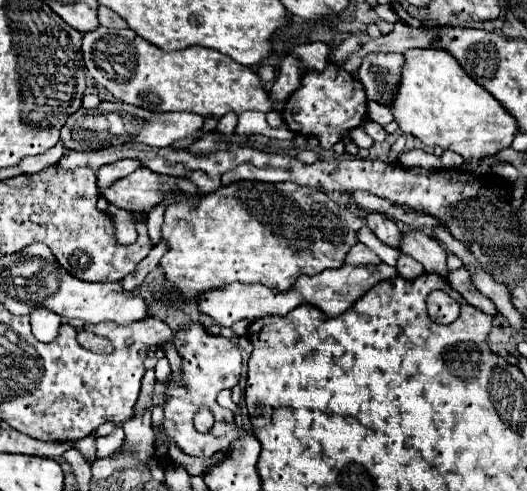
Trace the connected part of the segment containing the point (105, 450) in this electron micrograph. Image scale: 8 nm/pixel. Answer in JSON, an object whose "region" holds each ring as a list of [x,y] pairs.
{"region":[[[115,427],[113,433],[105,435],[105,437],[97,437],[97,457],[107,457],[111,455],[113,451],[117,451],[125,441],[125,435],[123,435],[123,429],[121,427]]]}

